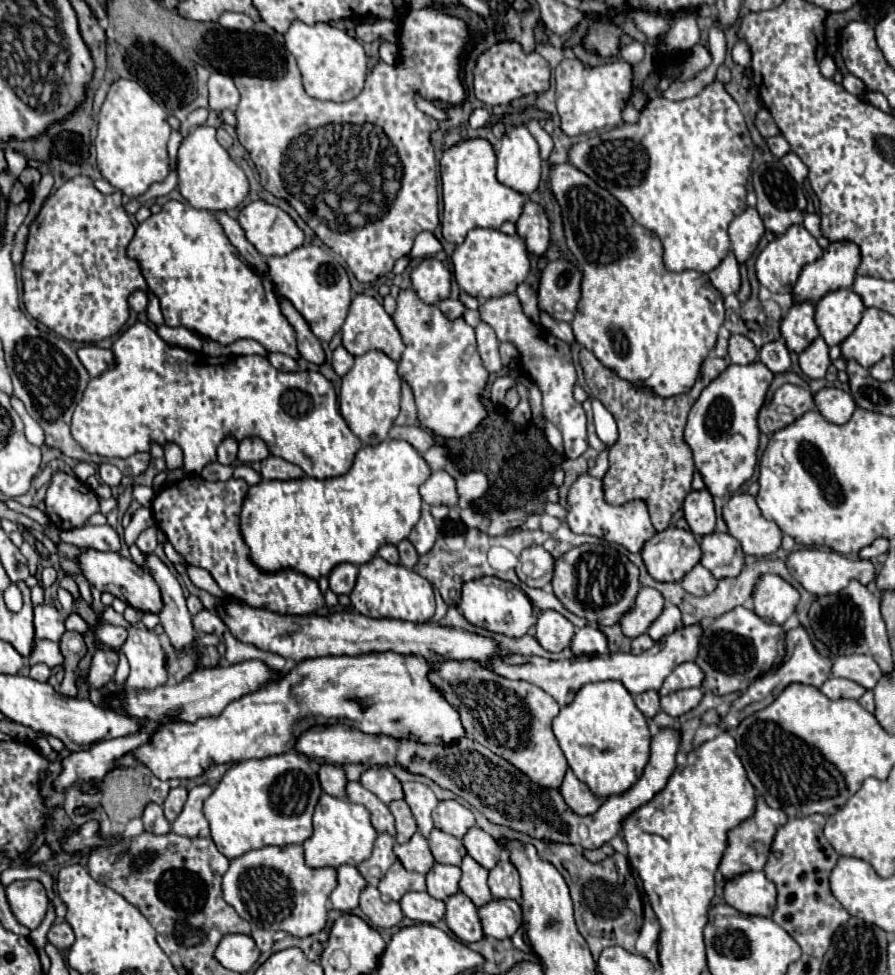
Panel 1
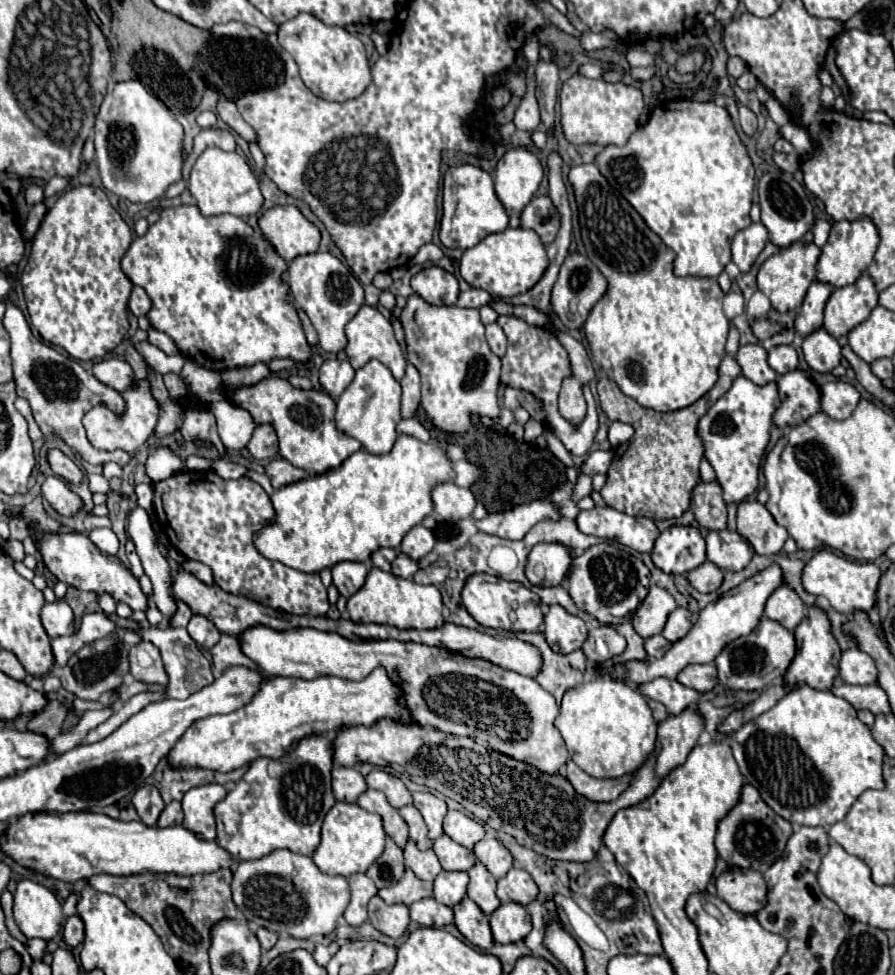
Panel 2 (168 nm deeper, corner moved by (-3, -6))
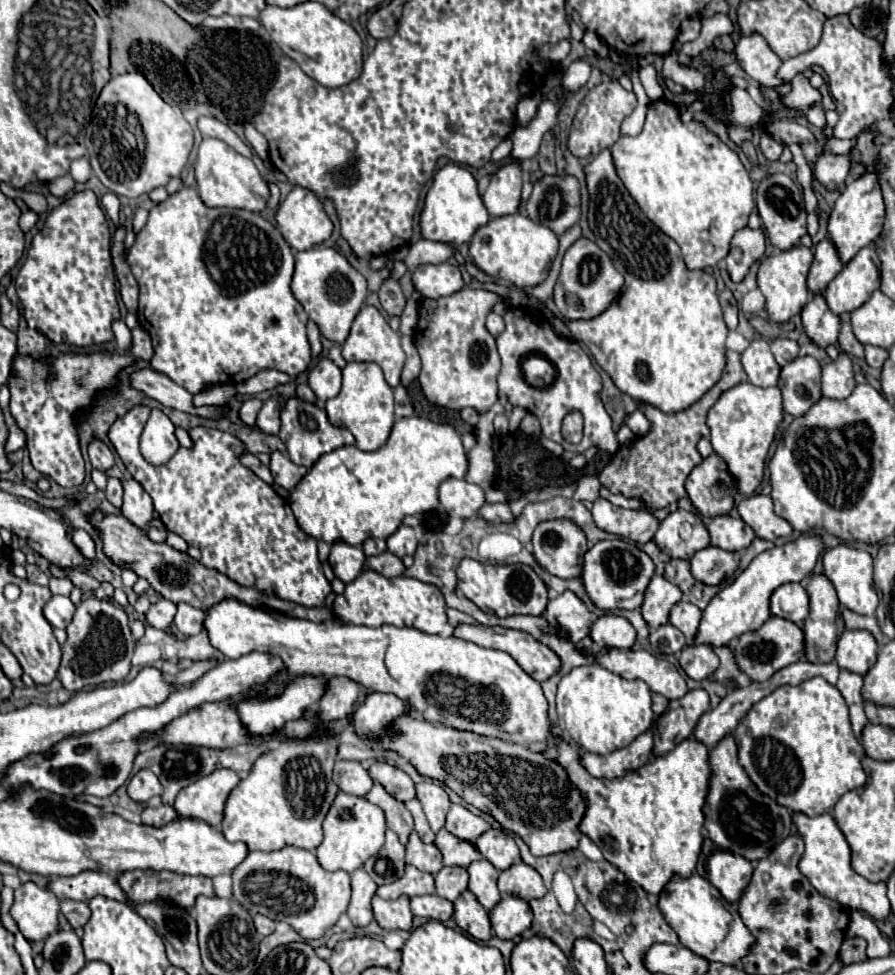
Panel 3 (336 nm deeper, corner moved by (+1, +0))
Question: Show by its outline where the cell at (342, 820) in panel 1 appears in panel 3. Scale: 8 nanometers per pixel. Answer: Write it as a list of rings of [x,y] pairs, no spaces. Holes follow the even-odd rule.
[[[338,792],[324,820],[324,840],[316,848],[316,858],[326,870],[354,872],[356,868],[362,868],[364,862],[384,846],[384,832],[386,818],[382,808],[370,804],[366,798]]]

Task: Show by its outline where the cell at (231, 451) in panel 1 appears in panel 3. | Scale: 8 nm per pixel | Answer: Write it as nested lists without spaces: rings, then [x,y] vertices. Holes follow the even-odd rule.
[[[248,400],[248,402],[244,402],[242,404],[242,408],[240,408],[240,418],[246,422],[246,424],[254,424],[254,418],[256,418],[256,414],[258,414],[258,400]]]

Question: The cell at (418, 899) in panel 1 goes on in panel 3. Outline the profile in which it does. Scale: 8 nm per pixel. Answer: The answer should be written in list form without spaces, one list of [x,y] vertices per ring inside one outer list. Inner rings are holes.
[[[438,894],[414,896],[410,900],[410,908],[414,916],[422,916],[428,920],[440,920],[440,922],[446,922],[454,914],[452,902],[446,898],[440,898]]]

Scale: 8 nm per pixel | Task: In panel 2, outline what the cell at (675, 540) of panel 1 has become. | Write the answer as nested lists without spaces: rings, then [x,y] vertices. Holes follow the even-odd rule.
[[[670,526],[654,544],[652,562],[664,574],[686,574],[706,562],[706,546],[692,526]]]

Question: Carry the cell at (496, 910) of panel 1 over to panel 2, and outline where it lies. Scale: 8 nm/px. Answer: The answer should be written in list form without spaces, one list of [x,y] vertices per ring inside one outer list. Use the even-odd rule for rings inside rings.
[[[508,902],[508,904],[502,904],[490,916],[490,928],[492,928],[494,942],[512,944],[512,942],[522,940],[530,932],[532,924],[524,906],[516,902]]]

